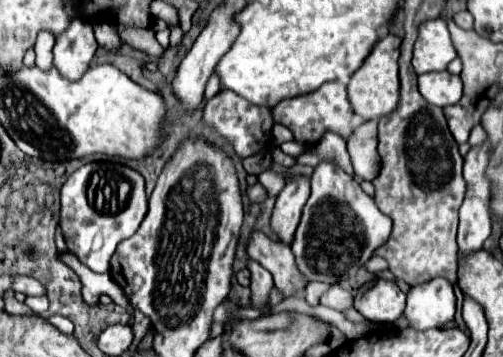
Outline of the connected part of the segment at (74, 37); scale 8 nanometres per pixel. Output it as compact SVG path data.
M77 17L71 21L71 27L67 27L67 31L57 37L53 47L53 63L63 77L73 81L87 71L95 49L97 39L93 35L91 23L87 23L83 17Z

